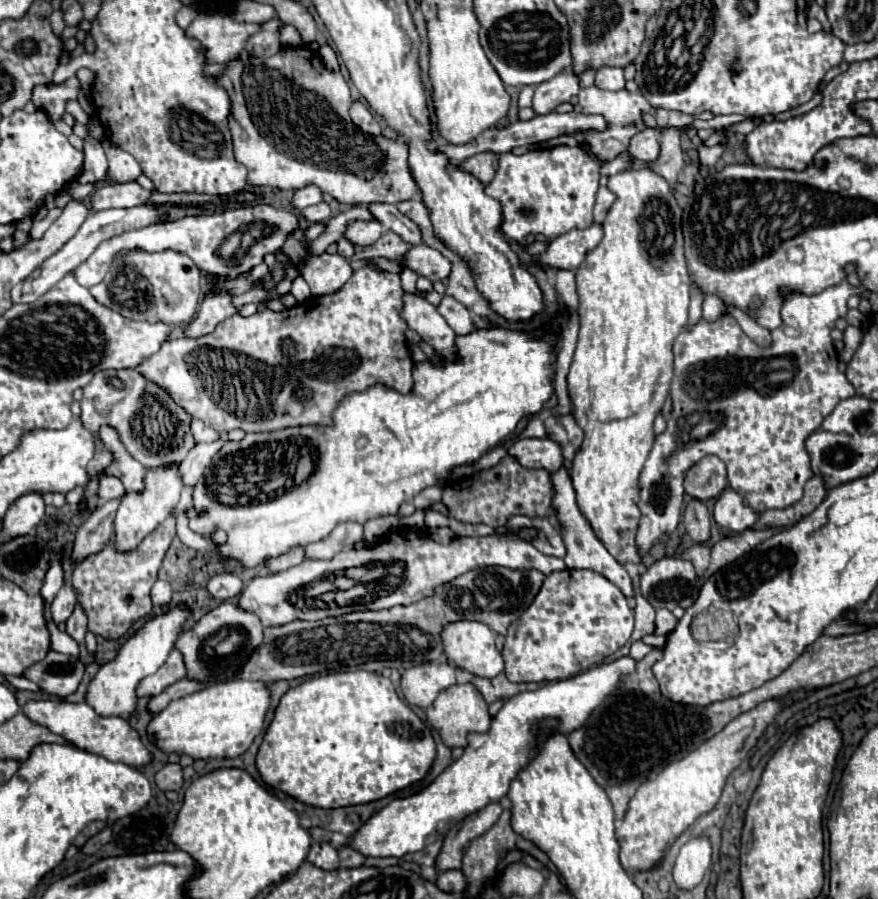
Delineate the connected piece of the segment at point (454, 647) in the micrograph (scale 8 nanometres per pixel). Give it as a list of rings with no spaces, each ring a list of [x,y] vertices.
[[[460,620],[442,632],[444,654],[452,664],[474,676],[494,678],[504,670],[502,654],[494,644],[494,632],[482,622]]]

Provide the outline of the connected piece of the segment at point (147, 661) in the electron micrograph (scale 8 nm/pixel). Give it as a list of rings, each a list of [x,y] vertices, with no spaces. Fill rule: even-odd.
[[[178,604],[172,610],[154,616],[150,620],[146,620],[142,624],[142,628],[138,628],[134,632],[134,636],[130,636],[122,648],[118,650],[116,658],[102,664],[98,674],[90,680],[88,690],[86,690],[86,698],[84,702],[88,706],[92,706],[96,710],[98,716],[118,716],[118,718],[130,718],[136,714],[138,708],[138,684],[142,678],[146,678],[148,674],[154,674],[168,658],[168,654],[176,648],[176,640],[180,638],[186,620],[192,616],[190,608],[186,604]]]

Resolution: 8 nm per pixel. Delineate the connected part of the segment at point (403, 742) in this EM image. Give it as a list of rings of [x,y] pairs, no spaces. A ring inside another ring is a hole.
[[[336,672],[290,688],[268,726],[256,756],[262,778],[292,798],[318,808],[344,808],[386,798],[424,780],[436,760],[436,744],[424,722],[398,698],[392,682],[376,672]]]

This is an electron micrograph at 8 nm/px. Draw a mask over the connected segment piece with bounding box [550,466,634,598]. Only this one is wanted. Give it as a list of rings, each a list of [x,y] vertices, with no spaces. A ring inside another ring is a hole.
[[[562,466],[560,470],[552,472],[550,474],[550,480],[552,480],[552,490],[554,490],[554,496],[552,496],[552,510],[554,510],[554,518],[558,522],[558,528],[560,528],[560,534],[562,534],[562,540],[564,540],[564,546],[566,546],[566,568],[588,568],[588,570],[594,570],[594,572],[600,572],[604,578],[608,578],[612,584],[616,584],[622,594],[626,598],[632,598],[634,596],[634,588],[632,588],[632,580],[626,572],[624,566],[620,566],[610,554],[608,550],[602,546],[602,542],[594,536],[590,524],[586,522],[586,518],[580,514],[576,502],[574,502],[574,488],[572,488],[572,480],[566,472],[566,468]]]

